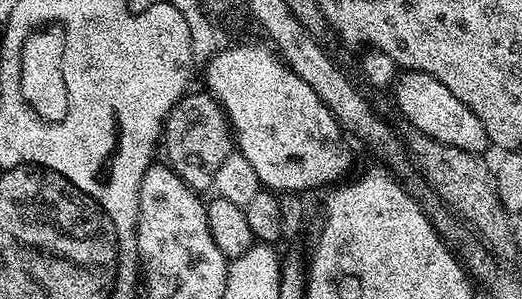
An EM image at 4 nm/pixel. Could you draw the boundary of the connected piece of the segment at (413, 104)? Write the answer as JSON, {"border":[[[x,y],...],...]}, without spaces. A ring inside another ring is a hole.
{"border":[[[400,72],[393,86],[394,93],[400,111],[409,119],[407,121],[425,135],[463,151],[486,154],[489,142],[485,127],[481,127],[481,119],[477,119],[477,115],[473,115],[473,111],[469,111],[469,107],[465,107],[465,103],[461,103],[461,99],[457,99],[453,91],[449,91],[449,87],[445,87],[445,83],[441,83],[433,75]]]}

